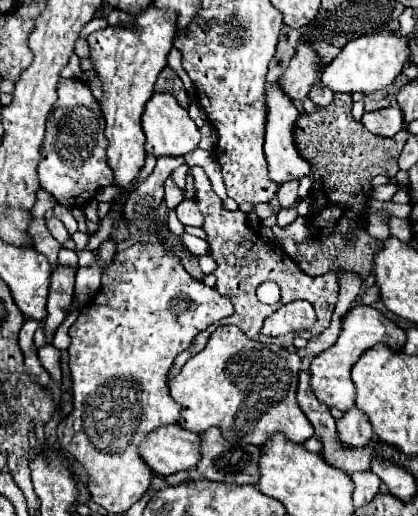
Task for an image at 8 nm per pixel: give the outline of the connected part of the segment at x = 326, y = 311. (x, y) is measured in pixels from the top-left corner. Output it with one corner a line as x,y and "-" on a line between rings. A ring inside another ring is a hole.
192,166
192,168
190,168
190,174
194,176
194,184
196,184
196,204
198,204
200,212
204,214
204,232
208,234
210,256
212,256
212,258
216,260
216,264
218,264
218,268
216,268
216,272
214,272
214,276
218,278
216,290
232,302
232,306
234,306
236,312
234,312
232,316
228,316
226,320
214,322
210,328
206,328
206,330
194,340
194,344
192,344
188,350
184,350
184,352
176,358
176,362
174,362
174,366
172,366
168,378
172,378
174,374
178,374
178,370
184,366
184,362
186,362
188,358
196,356
196,354
206,346
210,334
212,334
218,326
224,326
224,324
234,324
234,326
238,326
248,338
254,338
254,340
260,340
260,342
267,344
277,344
283,348
292,346
296,336
302,336
302,338
310,340
312,336
324,332
324,330
330,326
330,318
332,318
334,306
336,306
336,302
338,302
340,288
337,274
330,270
321,276
309,276
308,274
304,274
304,272
294,264
294,260
292,260
288,254
284,254
274,242
268,242
268,244
264,244
264,242
252,242
252,240
256,240
256,234
254,234
254,232
250,230
250,226
248,226
246,214
240,212
240,210
228,212
228,210
222,208
220,198
218,198
216,192
212,190
210,180
208,180
206,172
204,172
200,166
-
266,280
272,280
272,282
276,282
276,284
280,286
282,298
280,298
278,304
268,306
268,304
262,304
262,302
256,298
256,288
258,288
262,282
266,282
-
294,300
306,300
306,302
310,302
310,304
314,306
316,324
314,324
310,330
300,330
300,332
284,334
284,336
278,336
277,338
276,336
270,337
260,334
264,320
266,320
272,312
276,312
280,306
284,306
284,304
288,304
288,302
294,302

